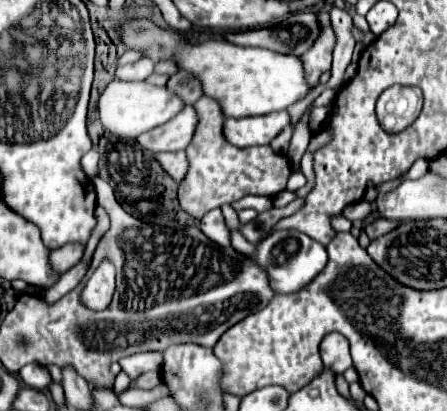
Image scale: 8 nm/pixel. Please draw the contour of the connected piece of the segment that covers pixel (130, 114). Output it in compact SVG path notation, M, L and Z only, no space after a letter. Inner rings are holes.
M111 81L105 91L99 97L99 115L101 123L107 131L111 131L117 137L123 139L135 139L143 131L149 131L153 127L159 127L173 119L177 113L181 113L185 107L185 101L169 91L167 87L151 85L147 81Z

